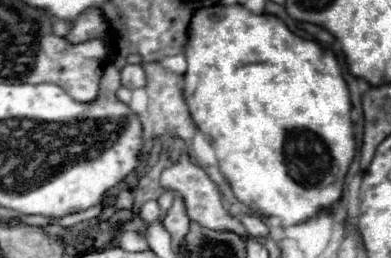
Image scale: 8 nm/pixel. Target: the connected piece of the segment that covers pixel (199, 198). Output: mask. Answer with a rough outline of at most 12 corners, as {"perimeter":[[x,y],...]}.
{"perimeter":[[188,156],[166,168],[160,186],[176,190],[188,216],[206,228],[246,234],[228,216],[218,186]]}

